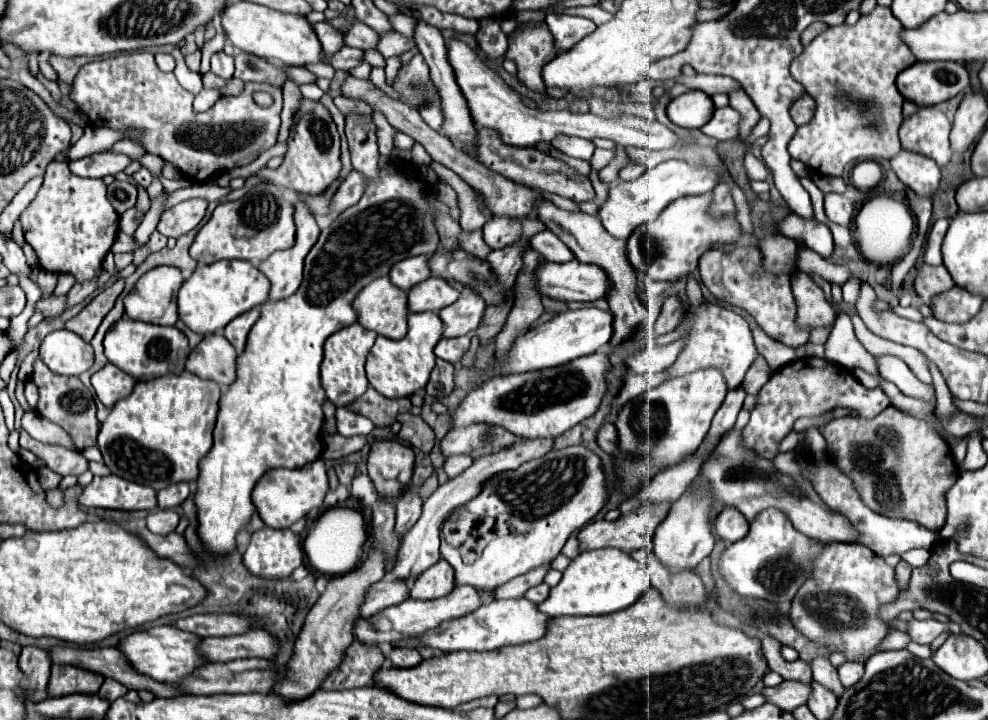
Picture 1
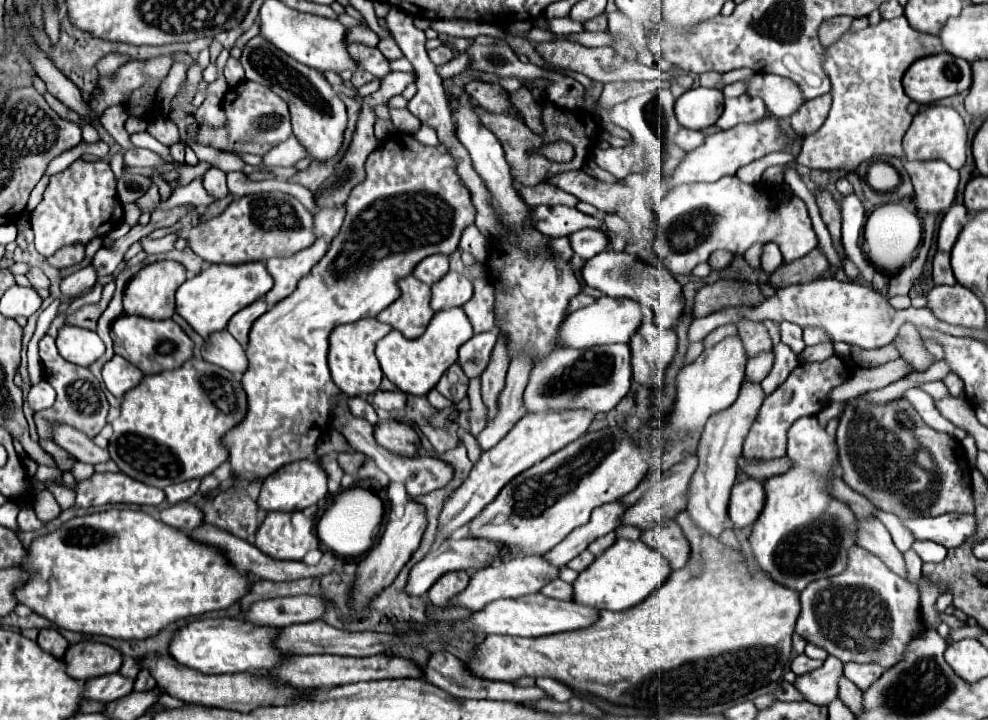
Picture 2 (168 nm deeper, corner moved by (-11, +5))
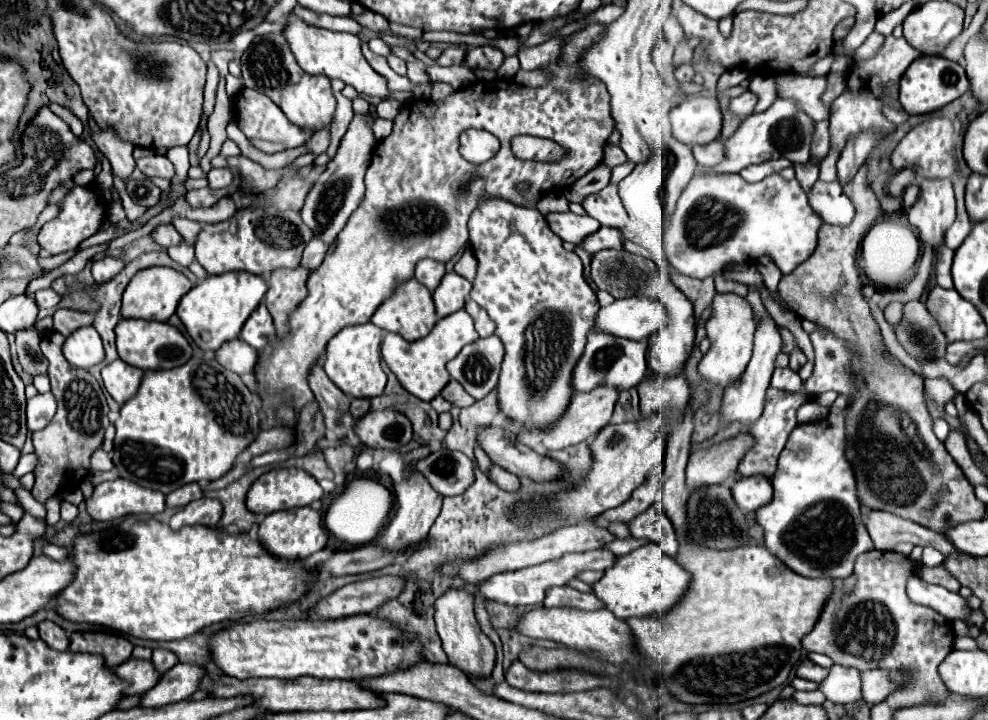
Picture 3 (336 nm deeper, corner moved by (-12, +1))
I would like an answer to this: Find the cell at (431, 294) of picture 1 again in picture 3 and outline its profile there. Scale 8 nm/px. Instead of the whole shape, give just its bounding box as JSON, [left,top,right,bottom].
[432,273,472,319]

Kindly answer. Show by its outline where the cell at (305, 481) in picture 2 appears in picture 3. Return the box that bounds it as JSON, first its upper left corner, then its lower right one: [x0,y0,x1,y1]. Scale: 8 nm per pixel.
[246,469,322,513]

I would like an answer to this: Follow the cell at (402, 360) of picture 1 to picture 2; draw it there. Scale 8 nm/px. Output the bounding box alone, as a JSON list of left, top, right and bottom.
[377,307,473,395]

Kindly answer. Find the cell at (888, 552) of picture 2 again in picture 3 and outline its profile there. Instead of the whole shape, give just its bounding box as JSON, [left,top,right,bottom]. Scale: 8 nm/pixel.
[906,575,970,621]

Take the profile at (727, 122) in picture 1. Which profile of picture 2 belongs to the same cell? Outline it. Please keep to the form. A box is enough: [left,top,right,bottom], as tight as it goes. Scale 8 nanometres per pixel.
[717,95,765,129]

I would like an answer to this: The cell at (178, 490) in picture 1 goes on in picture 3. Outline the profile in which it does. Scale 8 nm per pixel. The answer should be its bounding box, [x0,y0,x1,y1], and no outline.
[166,483,202,507]

